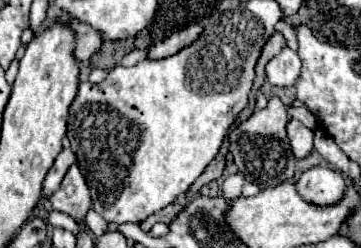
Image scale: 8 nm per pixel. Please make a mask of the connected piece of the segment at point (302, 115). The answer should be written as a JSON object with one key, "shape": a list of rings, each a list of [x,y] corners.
{"shape":[[[300,107],[300,109],[288,109],[288,113],[294,117],[294,119],[298,119],[300,123],[304,123],[308,129],[314,129],[314,125],[316,125],[316,119],[304,109],[304,107]]]}

